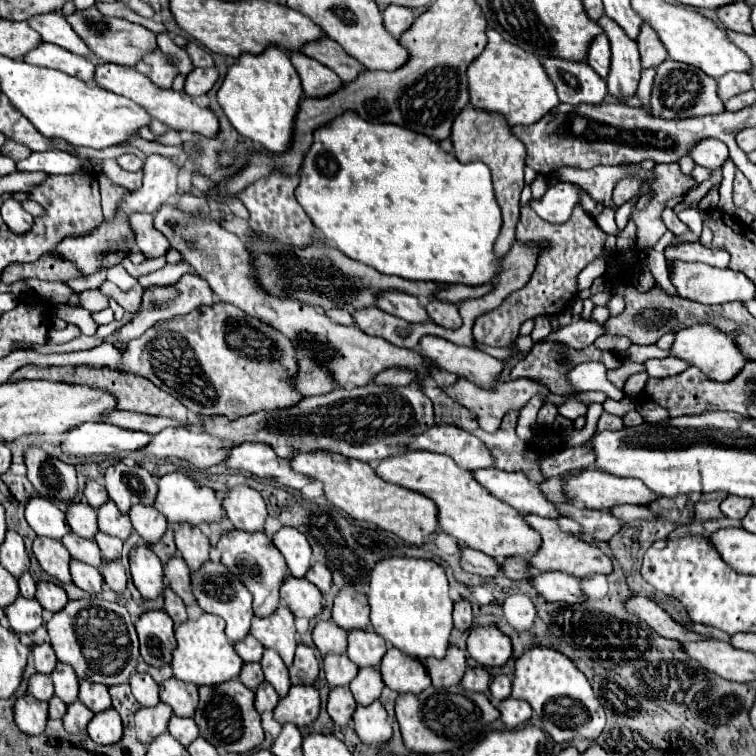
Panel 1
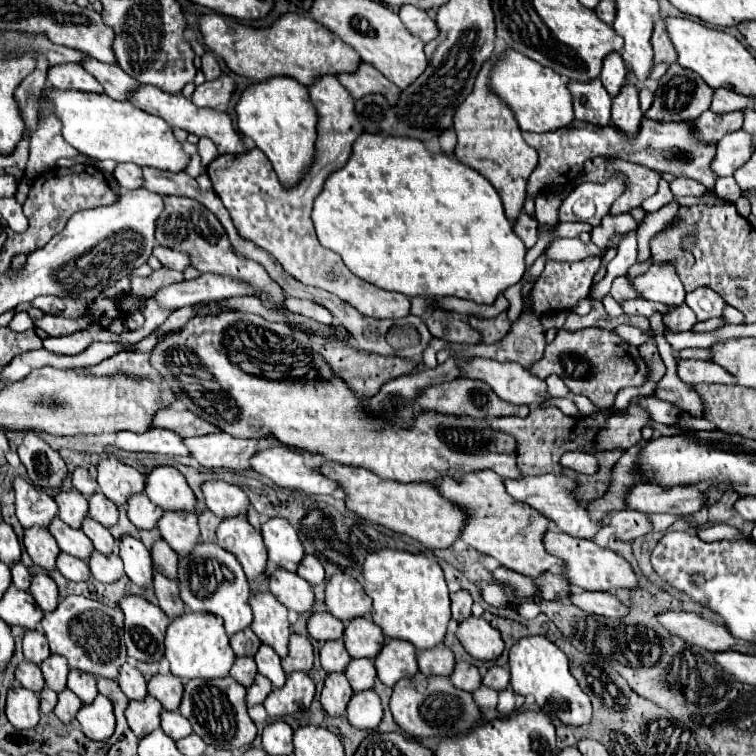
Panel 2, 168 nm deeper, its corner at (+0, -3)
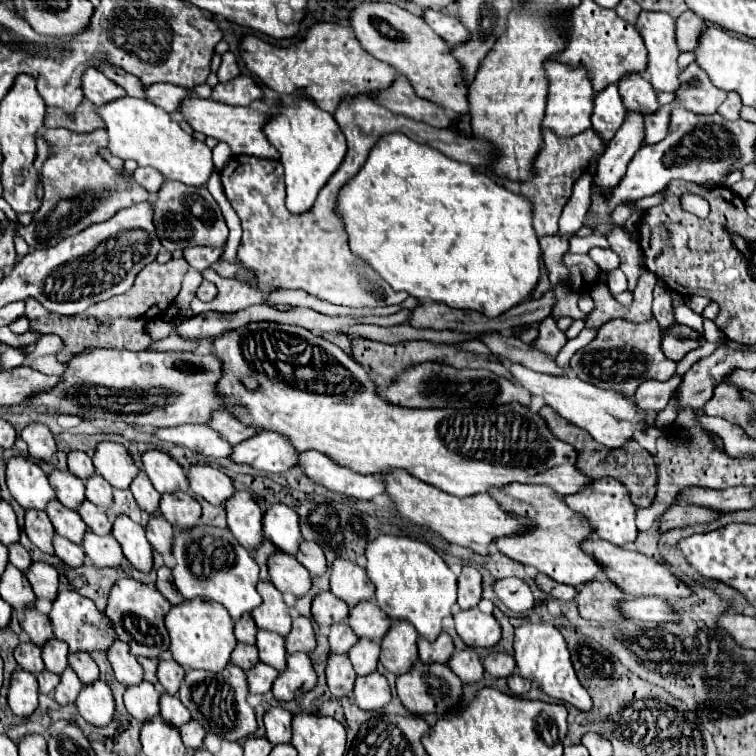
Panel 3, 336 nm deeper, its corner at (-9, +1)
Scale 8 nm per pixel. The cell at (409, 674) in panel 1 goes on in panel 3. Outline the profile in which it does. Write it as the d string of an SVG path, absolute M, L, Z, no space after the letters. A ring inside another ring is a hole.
M394 623L388 631L388 637L382 639L380 663L386 671L402 675L412 669L418 661L418 635L410 623Z

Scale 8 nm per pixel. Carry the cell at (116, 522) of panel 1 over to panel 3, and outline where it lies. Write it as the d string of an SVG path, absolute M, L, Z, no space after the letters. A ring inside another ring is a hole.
M94 473L90 479L84 481L86 483L86 499L92 501L96 507L100 509L108 509L114 505L114 497L112 497L112 487L110 483L100 475Z

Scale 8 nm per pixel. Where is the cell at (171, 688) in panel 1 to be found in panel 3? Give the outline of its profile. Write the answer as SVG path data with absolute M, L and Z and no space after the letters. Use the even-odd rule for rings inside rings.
M160 661L158 673L156 673L158 683L170 695L178 695L180 685L184 681L184 675L186 675L186 671L176 661Z

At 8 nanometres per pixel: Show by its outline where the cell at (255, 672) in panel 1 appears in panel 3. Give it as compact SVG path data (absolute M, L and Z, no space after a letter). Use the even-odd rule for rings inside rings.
M238 643L236 649L232 651L232 659L234 665L238 665L244 671L250 671L260 659L258 659L258 651L256 645L246 645L246 643Z

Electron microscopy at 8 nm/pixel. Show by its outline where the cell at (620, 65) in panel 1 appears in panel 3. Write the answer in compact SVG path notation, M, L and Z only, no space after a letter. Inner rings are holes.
M628 111L624 125L616 131L606 151L598 159L598 173L594 183L602 191L610 191L616 183L620 183L626 165L630 163L632 155L642 147L642 143L644 143L644 115L640 115L638 111Z

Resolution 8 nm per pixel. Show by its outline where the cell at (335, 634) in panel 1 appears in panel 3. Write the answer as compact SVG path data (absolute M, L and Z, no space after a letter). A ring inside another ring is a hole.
M320 593L312 601L312 619L318 625L334 625L348 621L348 605L342 599L336 599L332 593Z

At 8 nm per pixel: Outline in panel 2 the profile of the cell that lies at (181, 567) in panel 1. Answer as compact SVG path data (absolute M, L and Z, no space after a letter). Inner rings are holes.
M159 539L153 543L151 547L151 559L153 559L153 567L163 573L165 577L177 581L177 563L179 563L179 555L167 545L165 539Z

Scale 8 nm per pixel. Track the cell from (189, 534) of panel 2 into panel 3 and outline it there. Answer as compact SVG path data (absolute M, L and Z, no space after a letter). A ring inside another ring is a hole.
M176 491L176 493L162 495L160 513L168 523L186 531L200 525L202 509L200 509L200 503L190 493Z

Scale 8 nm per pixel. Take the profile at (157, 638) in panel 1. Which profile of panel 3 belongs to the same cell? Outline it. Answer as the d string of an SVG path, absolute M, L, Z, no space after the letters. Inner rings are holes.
M120 579L108 597L108 607L104 613L110 615L112 625L116 627L118 639L130 645L132 655L136 657L160 657L160 653L168 651L170 647L170 635L164 625L164 617L170 611L170 603L164 599L164 595L140 581L134 579Z

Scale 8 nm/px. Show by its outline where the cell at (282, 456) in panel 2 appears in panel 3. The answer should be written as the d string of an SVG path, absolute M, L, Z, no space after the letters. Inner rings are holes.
M318 451L298 453L296 469L300 469L314 483L324 485L326 489L342 493L352 499L372 499L374 495L384 493L382 479L342 467Z

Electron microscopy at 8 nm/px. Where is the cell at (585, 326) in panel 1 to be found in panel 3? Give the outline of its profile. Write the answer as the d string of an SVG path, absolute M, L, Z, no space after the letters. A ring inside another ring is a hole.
M674 321L670 327L662 329L662 335L674 335L674 337L680 337L680 339L702 341L702 335L700 335L696 329L688 327L688 325L684 325L684 323L678 323L678 321Z

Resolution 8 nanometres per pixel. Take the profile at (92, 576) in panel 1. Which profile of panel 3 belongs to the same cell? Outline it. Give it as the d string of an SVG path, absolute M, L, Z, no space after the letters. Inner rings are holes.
M56 535L56 539L54 539L54 551L56 551L56 557L60 557L60 561L64 561L68 567L84 565L86 553L82 551L82 547L76 543L70 543L68 539L64 539L60 535Z

